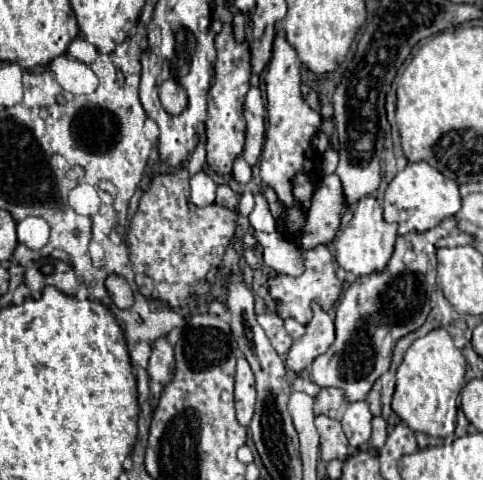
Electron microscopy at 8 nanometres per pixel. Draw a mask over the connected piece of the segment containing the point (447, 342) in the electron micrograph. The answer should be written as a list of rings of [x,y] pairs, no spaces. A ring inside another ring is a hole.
[[[433,329],[425,337],[415,339],[397,369],[397,385],[393,393],[393,411],[413,429],[433,437],[451,437],[455,431],[457,397],[465,385],[467,361],[455,347],[445,329]]]

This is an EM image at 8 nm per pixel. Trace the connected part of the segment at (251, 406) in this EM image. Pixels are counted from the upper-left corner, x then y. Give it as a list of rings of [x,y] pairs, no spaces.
[[[237,359],[237,375],[235,375],[235,409],[237,421],[247,427],[253,419],[255,411],[255,379],[251,375],[251,367],[247,359]]]

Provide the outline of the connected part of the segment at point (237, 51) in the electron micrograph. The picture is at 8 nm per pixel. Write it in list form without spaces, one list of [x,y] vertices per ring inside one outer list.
[[[225,23],[221,33],[215,37],[217,61],[215,61],[215,83],[209,89],[209,117],[205,123],[207,129],[207,165],[211,171],[223,177],[231,177],[233,161],[243,153],[245,145],[245,117],[243,117],[243,101],[249,91],[249,43],[237,43],[233,39],[231,23]]]

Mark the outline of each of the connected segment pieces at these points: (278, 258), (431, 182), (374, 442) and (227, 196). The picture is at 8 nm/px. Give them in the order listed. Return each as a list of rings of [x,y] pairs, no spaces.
[[[255,233],[263,247],[265,265],[273,267],[277,273],[299,277],[304,271],[304,258],[299,247],[281,233]]]
[[[409,163],[395,179],[389,183],[383,201],[383,217],[385,221],[399,223],[399,235],[409,231],[427,231],[439,225],[445,217],[453,217],[461,209],[461,195],[455,181],[447,179],[439,171],[435,171],[429,163]]]
[[[379,415],[379,417],[373,417],[373,433],[371,433],[371,447],[375,449],[381,449],[383,443],[385,443],[385,437],[387,437],[387,425],[385,425],[385,419]]]
[[[219,185],[215,203],[219,203],[221,207],[227,207],[227,209],[237,209],[237,195],[233,193],[233,189],[229,185]]]

